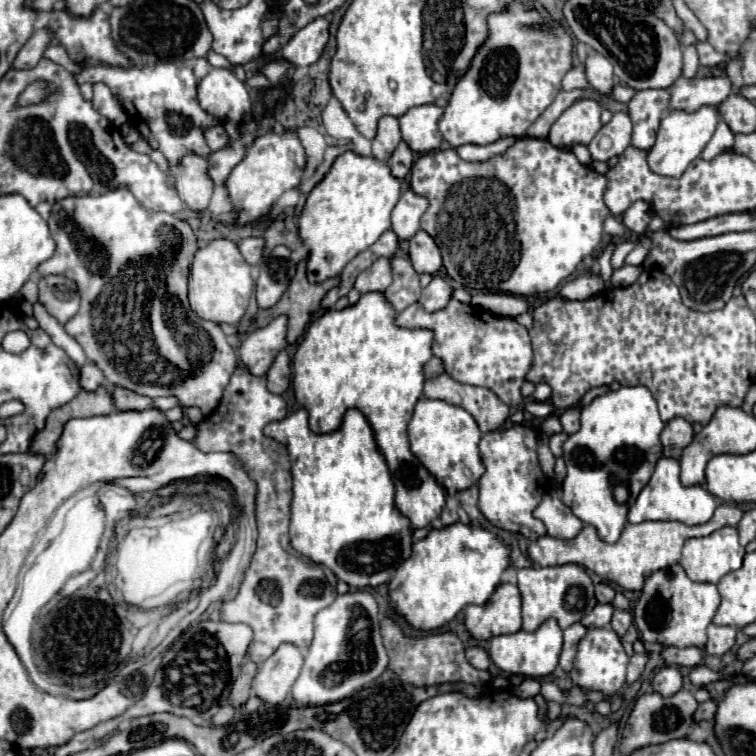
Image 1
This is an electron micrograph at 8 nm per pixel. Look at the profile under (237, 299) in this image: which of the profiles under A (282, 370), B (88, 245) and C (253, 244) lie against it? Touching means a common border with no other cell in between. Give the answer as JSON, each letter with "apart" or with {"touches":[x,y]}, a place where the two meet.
{"A":"apart","B":{"touches":[187,292]},"C":{"touches":[243,257]}}

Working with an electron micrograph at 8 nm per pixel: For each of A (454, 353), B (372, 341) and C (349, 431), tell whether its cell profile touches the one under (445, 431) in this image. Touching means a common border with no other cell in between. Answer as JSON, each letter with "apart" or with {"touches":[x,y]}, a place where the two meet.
{"A":"apart","B":{"touches":[415,455]},"C":"apart"}

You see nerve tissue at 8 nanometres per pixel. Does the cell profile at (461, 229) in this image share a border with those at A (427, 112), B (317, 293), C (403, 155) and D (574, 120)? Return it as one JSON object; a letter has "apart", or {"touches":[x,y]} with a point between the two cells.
{"A":{"touches":[429,151]},"B":"apart","C":{"touches":[411,167]},"D":{"touches":[557,147]}}

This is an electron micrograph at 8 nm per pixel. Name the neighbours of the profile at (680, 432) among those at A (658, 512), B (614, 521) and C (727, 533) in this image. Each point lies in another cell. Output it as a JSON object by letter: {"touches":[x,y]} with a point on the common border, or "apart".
{"A":{"touches":[671,457]},"B":{"touches":[660,440]},"C":"apart"}

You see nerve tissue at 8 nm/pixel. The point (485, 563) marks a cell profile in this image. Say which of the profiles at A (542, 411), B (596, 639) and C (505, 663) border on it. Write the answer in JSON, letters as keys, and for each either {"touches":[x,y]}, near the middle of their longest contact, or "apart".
{"A":"apart","B":"apart","C":"apart"}

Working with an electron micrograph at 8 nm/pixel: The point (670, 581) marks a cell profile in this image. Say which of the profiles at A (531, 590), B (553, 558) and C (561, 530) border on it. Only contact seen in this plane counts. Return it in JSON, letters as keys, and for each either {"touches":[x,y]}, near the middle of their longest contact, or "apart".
{"A":"apart","B":{"touches":[656,571]},"C":"apart"}

